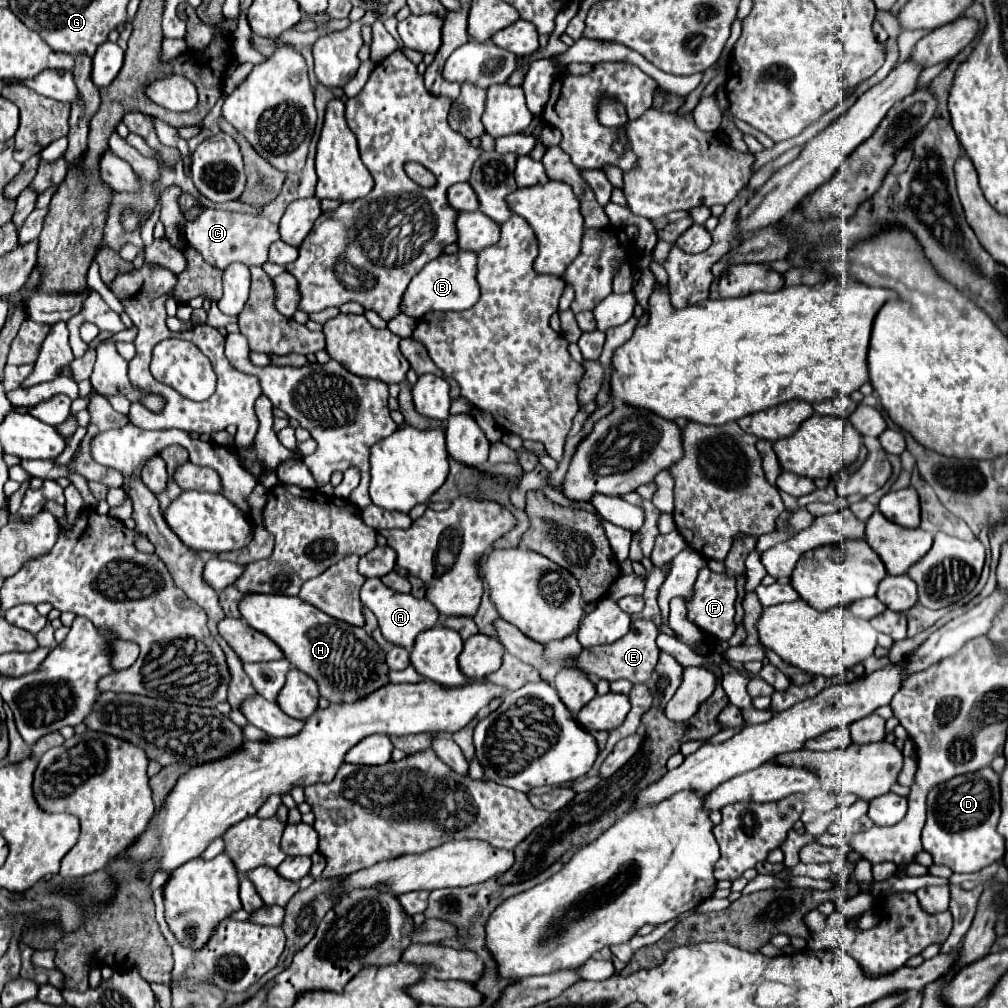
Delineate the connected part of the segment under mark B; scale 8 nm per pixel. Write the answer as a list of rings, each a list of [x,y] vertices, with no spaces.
[[[459,251],[455,255],[439,255],[433,263],[425,265],[421,273],[413,277],[403,295],[403,313],[411,317],[423,317],[429,311],[465,311],[479,301],[479,283],[475,279],[477,255],[469,251]]]

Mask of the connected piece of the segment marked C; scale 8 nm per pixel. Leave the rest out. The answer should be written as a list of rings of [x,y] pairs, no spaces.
[[[205,207],[203,213],[195,221],[187,221],[185,239],[191,247],[195,247],[209,265],[225,269],[229,263],[243,263],[263,265],[267,261],[269,245],[279,239],[279,227],[265,219],[263,215],[249,215],[249,213],[233,213],[221,209]]]

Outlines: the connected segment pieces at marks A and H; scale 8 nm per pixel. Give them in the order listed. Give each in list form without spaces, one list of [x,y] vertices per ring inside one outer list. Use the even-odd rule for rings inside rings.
[[[365,579],[363,587],[361,587],[361,603],[367,605],[375,613],[385,641],[399,645],[403,649],[411,649],[415,643],[415,637],[421,631],[435,627],[437,617],[439,617],[439,611],[427,599],[415,599],[413,595],[397,593],[397,591],[385,587],[379,579]]]
[[[247,595],[239,603],[239,611],[249,627],[279,645],[285,659],[295,669],[315,679],[319,695],[329,703],[355,703],[357,699],[363,699],[363,695],[371,695],[389,683],[385,651],[365,633],[363,627],[353,627],[319,611],[299,597],[285,595]]]

